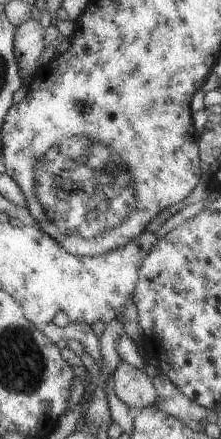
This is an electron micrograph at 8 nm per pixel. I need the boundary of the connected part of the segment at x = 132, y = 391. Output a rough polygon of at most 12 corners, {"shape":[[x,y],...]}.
{"shape":[[121,361],[112,377],[117,397],[138,412],[157,389],[144,370]]}

